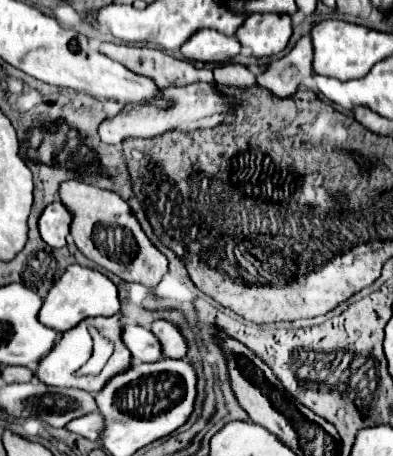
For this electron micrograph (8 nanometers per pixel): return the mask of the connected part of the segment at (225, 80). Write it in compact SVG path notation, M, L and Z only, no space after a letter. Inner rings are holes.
M218 64L218 66L214 66L214 80L216 80L216 84L238 86L238 88L248 88L248 86L256 84L256 76L242 64Z

